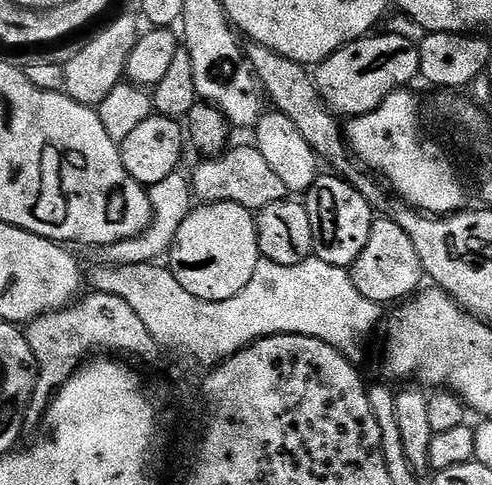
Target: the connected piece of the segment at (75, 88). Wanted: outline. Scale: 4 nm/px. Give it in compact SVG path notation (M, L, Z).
M121 16L118 20L111 21L94 40L87 41L70 60L64 61L67 74L64 90L66 96L80 104L96 106L103 102L103 98L107 98L107 94L111 94L111 90L115 90L117 84L126 79L127 58L139 35L138 17L134 16Z

